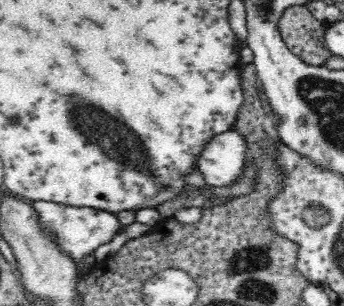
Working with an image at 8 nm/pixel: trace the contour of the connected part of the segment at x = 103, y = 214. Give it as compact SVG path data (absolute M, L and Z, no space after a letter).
M49 201L31 202L40 217L39 223L47 231L53 231L60 248L72 258L77 265L82 263L82 257L96 252L104 243L111 241L121 229L120 220L114 213L93 208L74 208L68 205L49 203Z

